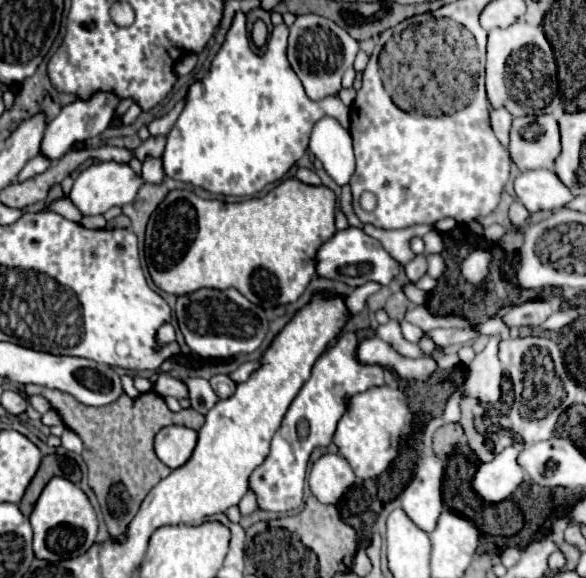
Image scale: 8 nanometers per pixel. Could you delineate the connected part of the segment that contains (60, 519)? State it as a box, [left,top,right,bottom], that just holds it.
[30,478,98,562]

